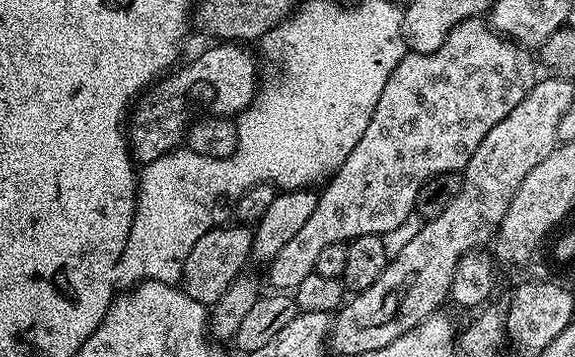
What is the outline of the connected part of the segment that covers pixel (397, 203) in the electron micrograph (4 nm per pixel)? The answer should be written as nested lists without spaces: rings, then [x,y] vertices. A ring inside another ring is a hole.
[[[483,18],[463,20],[448,34],[445,42],[437,50],[432,52],[408,51],[407,55],[401,58],[399,65],[391,72],[389,82],[385,84],[385,90],[381,90],[381,98],[377,98],[377,110],[373,110],[373,118],[369,118],[369,126],[365,126],[365,134],[361,134],[361,142],[357,142],[357,146],[353,146],[353,150],[347,155],[343,165],[335,171],[334,176],[326,181],[327,189],[318,193],[317,210],[313,210],[309,222],[305,222],[305,226],[301,226],[301,231],[282,248],[281,254],[277,254],[277,258],[271,260],[269,271],[271,271],[271,284],[275,287],[272,289],[293,290],[297,286],[301,286],[302,280],[310,272],[314,272],[321,249],[324,246],[330,246],[332,242],[349,242],[361,234],[383,236],[397,230],[397,226],[401,226],[401,222],[408,220],[415,212],[417,194],[421,190],[421,186],[425,186],[425,182],[432,180],[434,176],[440,176],[446,172],[462,173],[469,158],[473,158],[473,150],[477,150],[477,146],[481,146],[485,134],[489,134],[489,130],[493,130],[493,126],[497,126],[497,122],[501,122],[501,118],[505,118],[505,114],[509,114],[509,110],[513,110],[513,106],[517,106],[517,102],[521,102],[521,98],[525,98],[525,94],[529,94],[529,90],[533,90],[537,79],[535,64],[537,68],[536,57],[528,49],[524,48],[522,44],[516,44],[514,40],[508,40],[506,36],[502,36]]]

